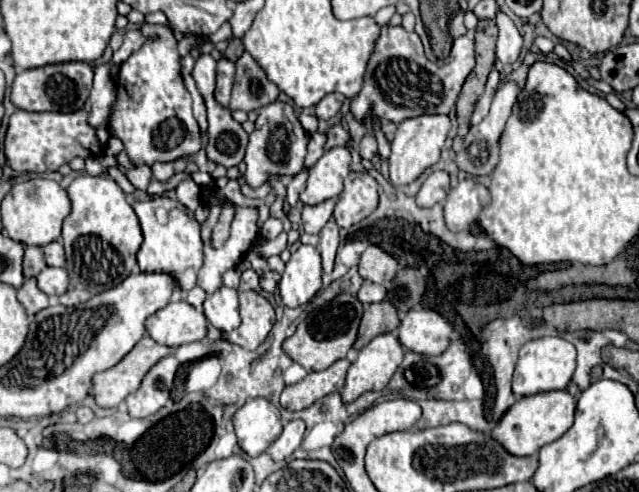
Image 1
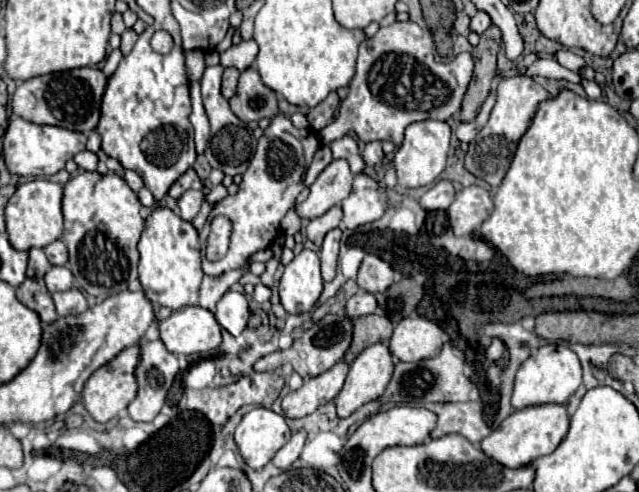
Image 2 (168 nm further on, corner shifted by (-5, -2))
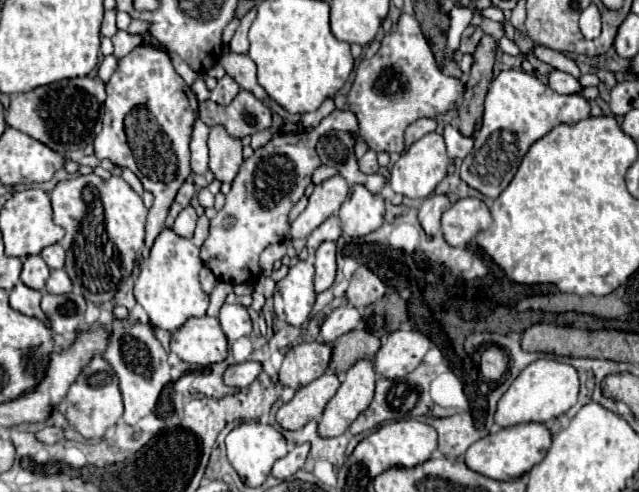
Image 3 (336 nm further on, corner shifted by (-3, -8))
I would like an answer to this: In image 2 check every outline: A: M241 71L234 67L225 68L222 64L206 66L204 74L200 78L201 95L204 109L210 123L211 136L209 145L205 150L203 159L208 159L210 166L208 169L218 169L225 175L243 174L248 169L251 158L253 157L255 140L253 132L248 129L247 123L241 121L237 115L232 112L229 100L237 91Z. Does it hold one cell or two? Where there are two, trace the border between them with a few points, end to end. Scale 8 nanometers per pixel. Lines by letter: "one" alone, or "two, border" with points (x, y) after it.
A: two, border (225, 68), (221, 74), (220, 92), (228, 100)

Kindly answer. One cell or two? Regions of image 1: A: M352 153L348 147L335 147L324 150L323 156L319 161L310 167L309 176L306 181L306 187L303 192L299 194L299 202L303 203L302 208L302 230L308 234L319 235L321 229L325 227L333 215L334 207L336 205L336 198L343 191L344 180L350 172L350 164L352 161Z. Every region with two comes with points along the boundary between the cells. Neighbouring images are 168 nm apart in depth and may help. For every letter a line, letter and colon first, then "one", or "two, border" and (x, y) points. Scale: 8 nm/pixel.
A: two, border (335, 198), (326, 198), (317, 204), (306, 204), (304, 206)

